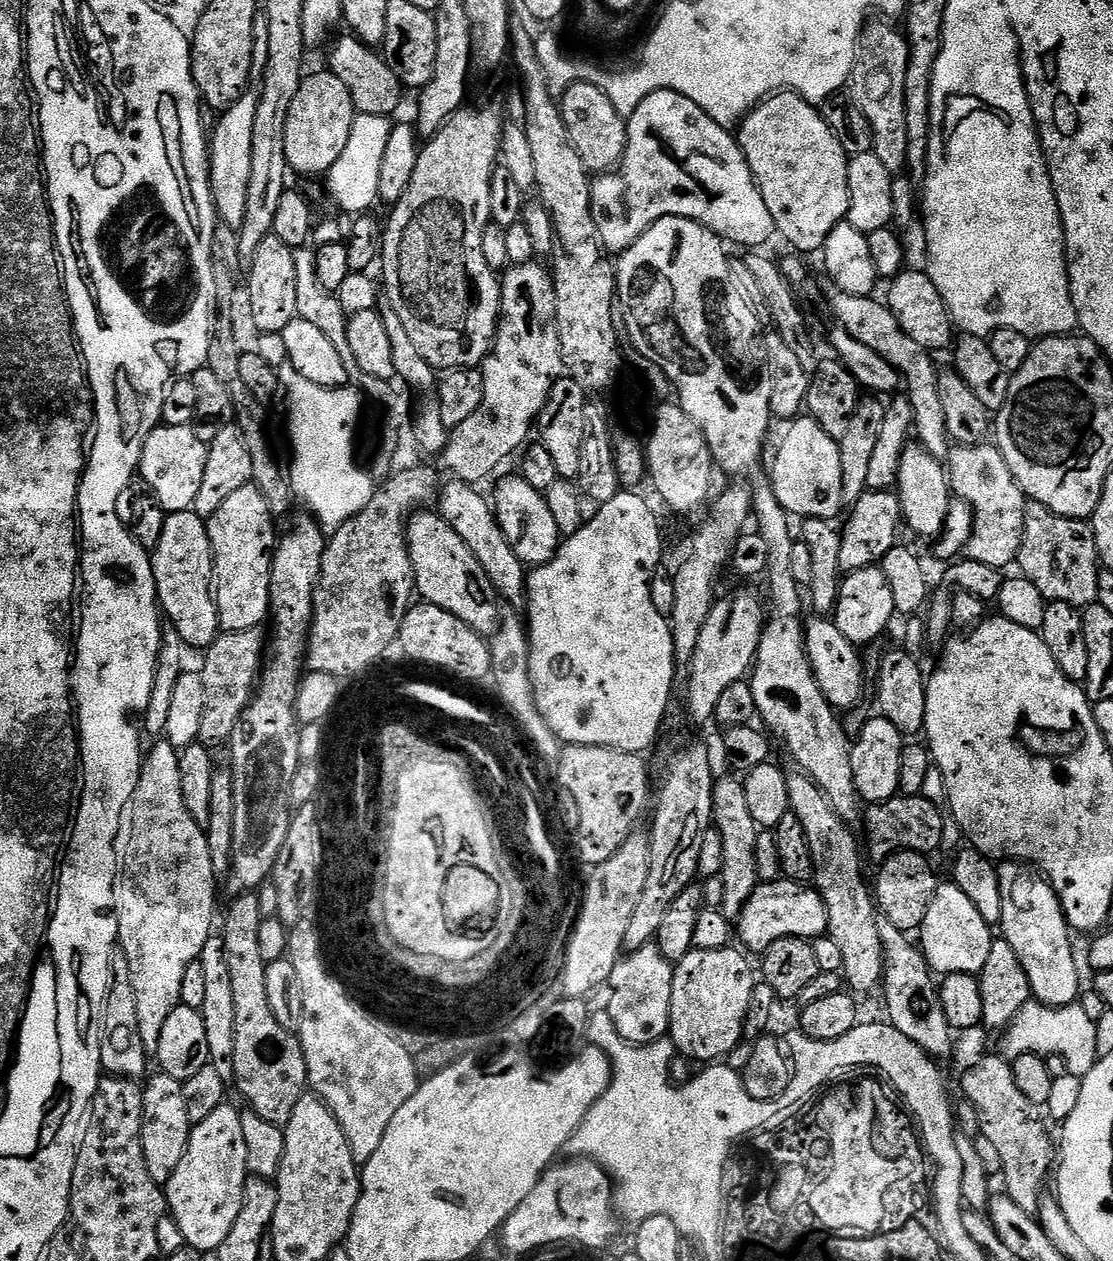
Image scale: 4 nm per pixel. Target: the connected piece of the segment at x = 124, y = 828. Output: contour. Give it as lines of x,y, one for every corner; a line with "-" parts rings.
156,742
152,749
147,749
140,766
138,786
134,786
134,794
130,802
126,802
126,810
122,810
122,818
118,826
118,838
116,839
116,856
120,859
118,869
118,883
116,885
116,917
120,927
118,941
119,951
126,954
130,966
130,978
134,986
134,995
138,997
138,1030
142,1030
142,1046
149,1054
155,1054
158,1050
158,1038
162,1038
162,1025
175,1008
180,1007
180,995
182,994
182,978
186,974
186,966
190,962
200,959
202,946
214,935
212,919
216,916
216,884
218,877
214,874
214,866
210,862
210,846
208,845
208,833
200,823
192,817
190,810
186,808
186,798
182,794
182,770
180,769
180,752
167,742

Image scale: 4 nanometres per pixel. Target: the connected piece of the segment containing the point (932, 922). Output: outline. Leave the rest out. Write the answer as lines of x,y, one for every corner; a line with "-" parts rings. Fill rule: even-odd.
951,882
937,883
934,898
928,900
926,918
918,929
918,947
928,959
928,967
941,977
962,974
975,977
986,966
990,946
994,939
994,928
978,914
974,902
958,890

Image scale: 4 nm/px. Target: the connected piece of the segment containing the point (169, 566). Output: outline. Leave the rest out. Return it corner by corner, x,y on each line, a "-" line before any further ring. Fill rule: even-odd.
191,510
173,512
165,518
165,526
156,547
151,549
156,598
171,627
182,634
189,649
207,648
220,635
220,619
214,595
212,543
205,517

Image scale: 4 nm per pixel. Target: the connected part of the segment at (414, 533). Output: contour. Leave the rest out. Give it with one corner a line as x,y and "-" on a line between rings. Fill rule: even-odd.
436,510
415,511
408,523
407,538
419,599
454,614
454,618
466,622
479,636
491,638
500,626
502,600
478,558
470,554
470,546
454,534

